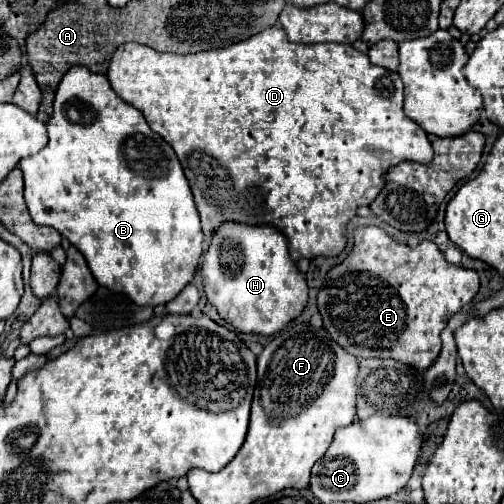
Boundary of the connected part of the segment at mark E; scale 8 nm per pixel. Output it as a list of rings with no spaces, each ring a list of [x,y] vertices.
[[[360,227],[354,231],[354,249],[350,255],[342,261],[342,265],[326,273],[324,287],[318,291],[318,309],[324,321],[324,329],[350,355],[396,359],[424,371],[436,361],[442,349],[440,333],[448,319],[466,303],[470,303],[478,289],[478,273],[446,263],[444,255],[432,241],[422,241],[418,247],[408,247],[396,243],[380,227]]]

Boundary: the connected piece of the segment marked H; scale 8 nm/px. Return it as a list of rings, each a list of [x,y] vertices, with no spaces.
[[[222,225],[202,263],[204,293],[220,317],[240,333],[274,335],[306,307],[308,285],[288,255],[288,241],[272,227]]]

